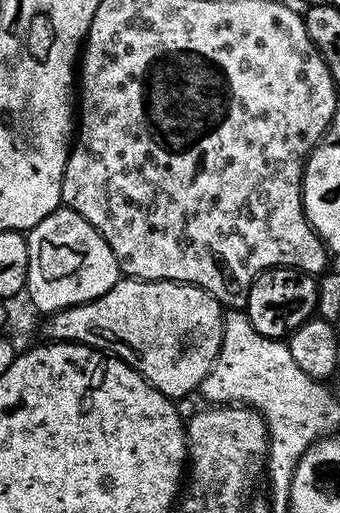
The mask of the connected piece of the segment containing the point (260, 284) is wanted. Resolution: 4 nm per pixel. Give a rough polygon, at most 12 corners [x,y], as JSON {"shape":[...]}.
{"shape":[[271,268],[248,291],[258,334],[284,340],[316,316],[317,277]]}

